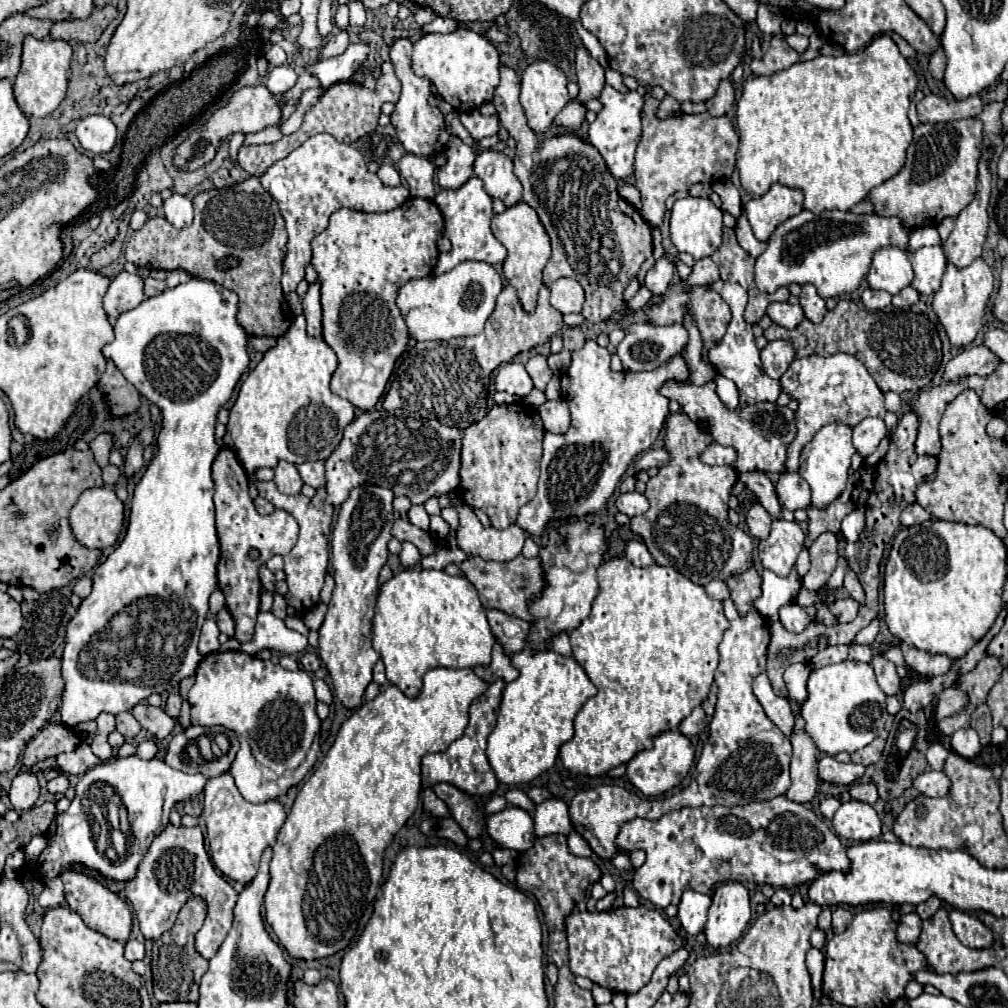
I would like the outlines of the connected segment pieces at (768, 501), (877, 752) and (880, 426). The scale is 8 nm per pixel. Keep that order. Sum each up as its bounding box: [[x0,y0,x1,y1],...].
[[740,470,780,518],[852,738,884,766],[854,418,888,458]]

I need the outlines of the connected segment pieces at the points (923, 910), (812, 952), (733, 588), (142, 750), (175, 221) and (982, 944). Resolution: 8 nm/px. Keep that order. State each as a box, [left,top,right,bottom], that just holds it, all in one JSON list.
[[916,896,942,920],[806,948,824,1000],[726,566,762,616],[136,740,158,760],[164,194,192,228],[950,910,992,948]]

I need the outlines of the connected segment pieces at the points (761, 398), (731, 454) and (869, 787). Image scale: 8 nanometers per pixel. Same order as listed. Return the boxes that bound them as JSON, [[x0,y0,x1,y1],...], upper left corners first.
[[708,280,782,404],[702,444,738,466],[850,782,878,804]]

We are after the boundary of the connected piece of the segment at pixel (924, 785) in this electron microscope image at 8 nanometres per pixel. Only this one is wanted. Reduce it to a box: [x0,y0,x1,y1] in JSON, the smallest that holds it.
[912,770,950,796]

